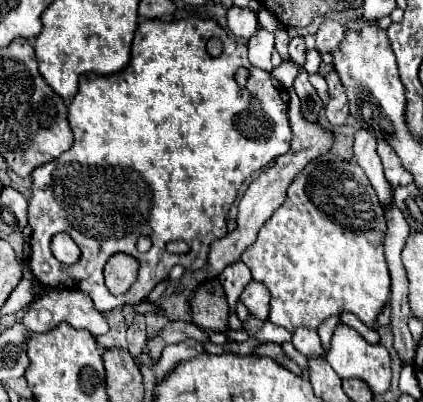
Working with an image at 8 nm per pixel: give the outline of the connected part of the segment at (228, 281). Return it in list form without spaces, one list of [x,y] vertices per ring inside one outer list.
[[[234,262],[218,278],[220,278],[222,286],[224,286],[226,296],[228,296],[228,306],[230,306],[230,314],[232,314],[236,310],[236,302],[238,302],[242,290],[252,280],[250,270],[248,270],[248,266],[244,262]]]

